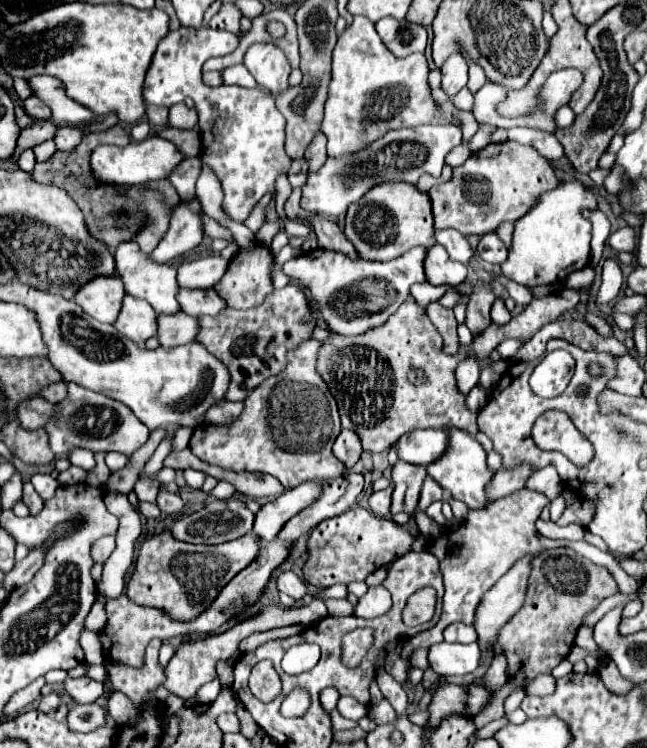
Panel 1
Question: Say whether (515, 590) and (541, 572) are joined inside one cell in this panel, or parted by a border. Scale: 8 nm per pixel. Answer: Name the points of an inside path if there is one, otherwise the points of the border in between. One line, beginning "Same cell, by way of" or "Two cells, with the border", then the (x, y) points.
Two cells, with the border (497, 643), (498, 634), (502, 626), (509, 622), (512, 616), (524, 605), (531, 574), (531, 563), (535, 556)

